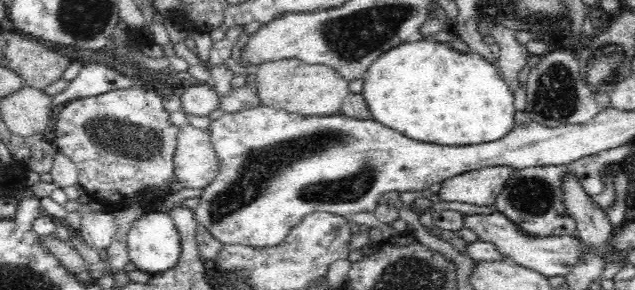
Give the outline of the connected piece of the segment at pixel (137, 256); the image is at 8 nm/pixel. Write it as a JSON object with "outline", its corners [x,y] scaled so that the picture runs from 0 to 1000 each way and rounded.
{"outline":[[[235,728],[213,759],[200,810],[200,869],[216,931],[235,945],[257,945],[276,921],[287,879],[287,834],[269,741]]]}

